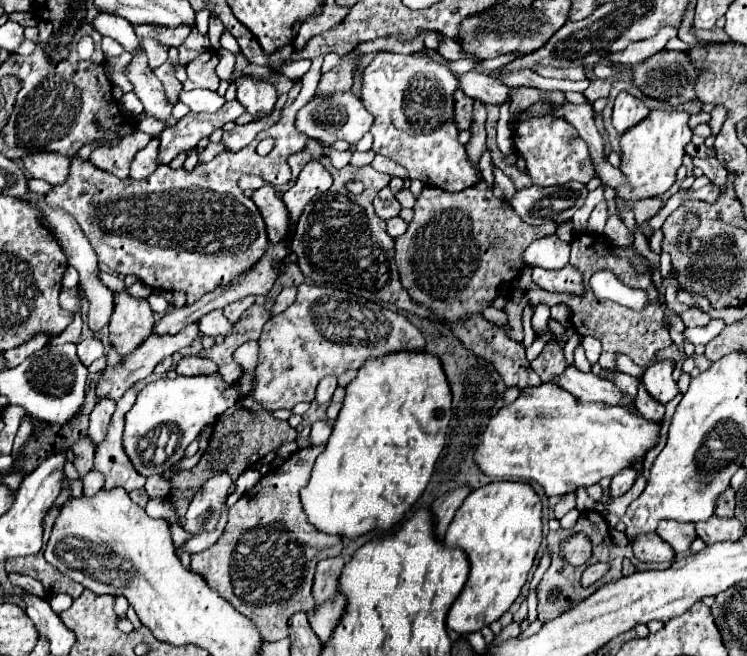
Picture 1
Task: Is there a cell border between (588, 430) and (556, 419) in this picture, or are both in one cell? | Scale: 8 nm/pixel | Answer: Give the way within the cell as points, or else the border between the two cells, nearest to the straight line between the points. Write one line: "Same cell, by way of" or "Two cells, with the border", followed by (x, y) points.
Same cell, by way of (573, 424)

